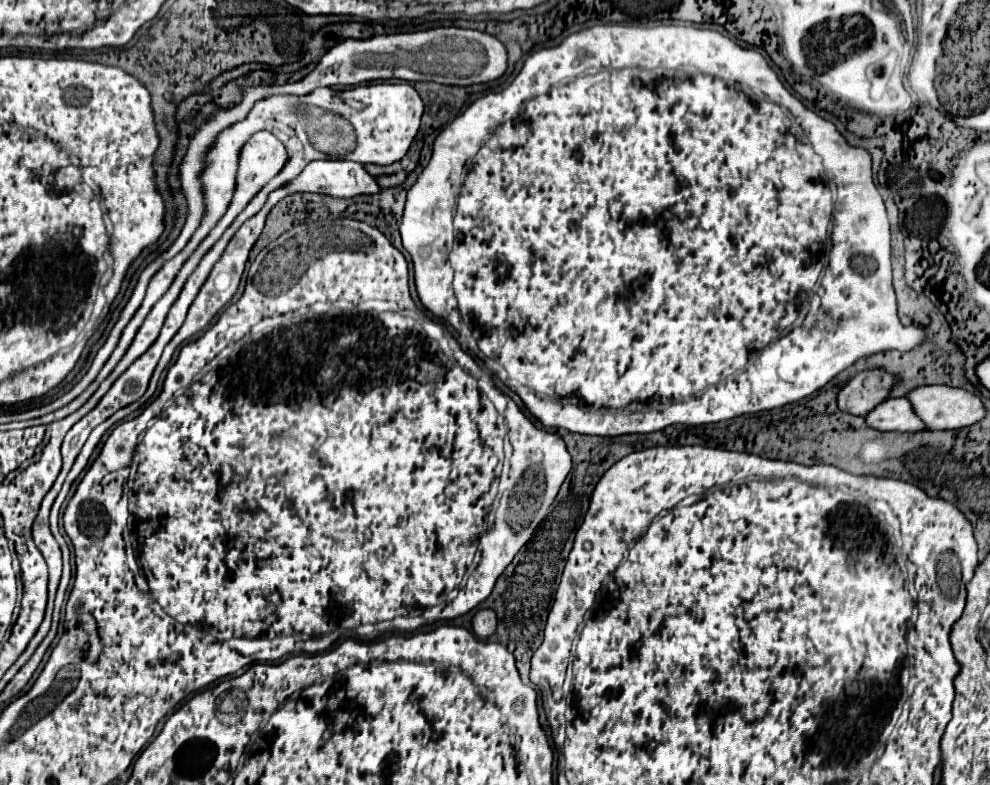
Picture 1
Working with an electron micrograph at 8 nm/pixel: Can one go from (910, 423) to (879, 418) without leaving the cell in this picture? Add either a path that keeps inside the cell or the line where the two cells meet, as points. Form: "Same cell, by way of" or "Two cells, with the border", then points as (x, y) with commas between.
Same cell, by way of (895, 416)

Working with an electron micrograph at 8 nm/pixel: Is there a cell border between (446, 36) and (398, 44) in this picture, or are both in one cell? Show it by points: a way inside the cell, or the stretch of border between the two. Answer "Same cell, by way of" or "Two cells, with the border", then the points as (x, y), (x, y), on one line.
Same cell, by way of (422, 40)

